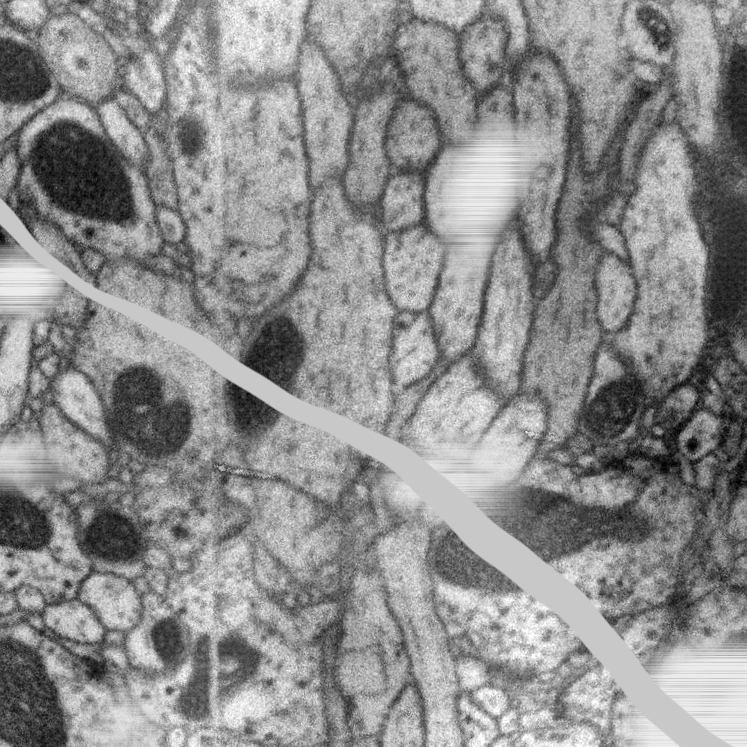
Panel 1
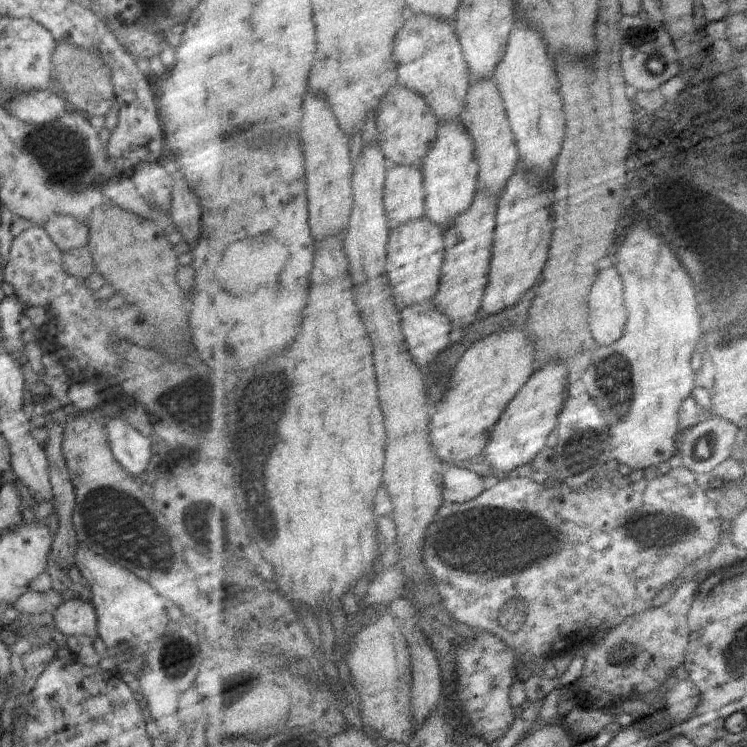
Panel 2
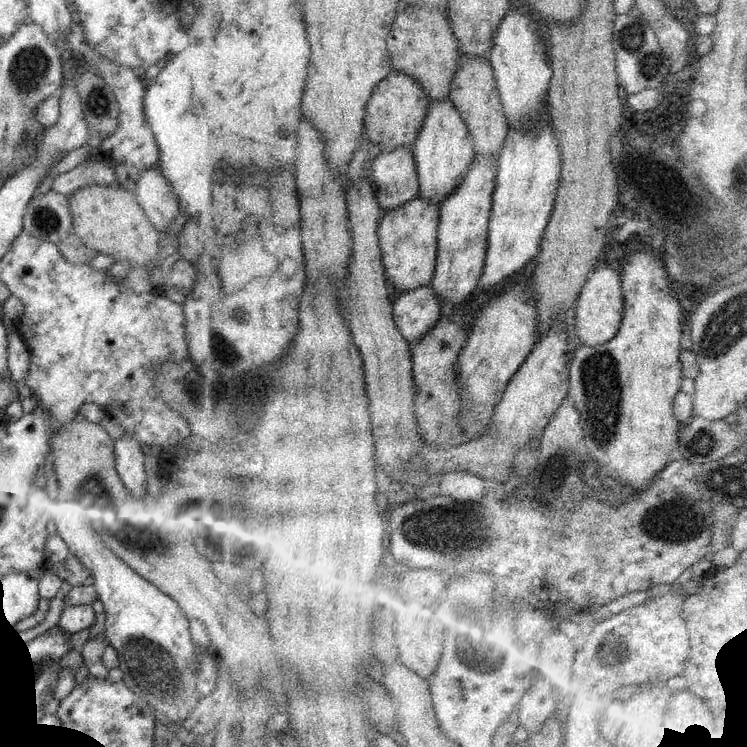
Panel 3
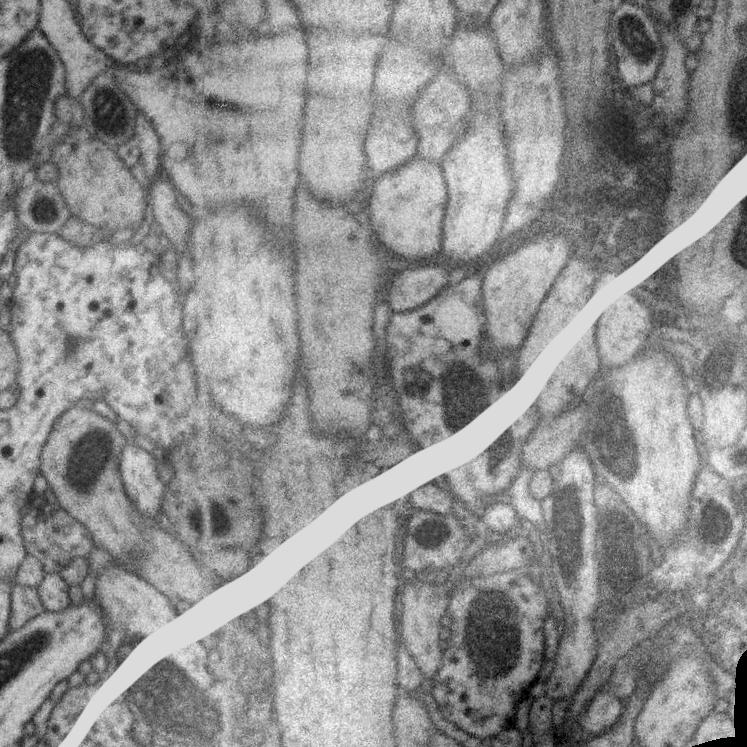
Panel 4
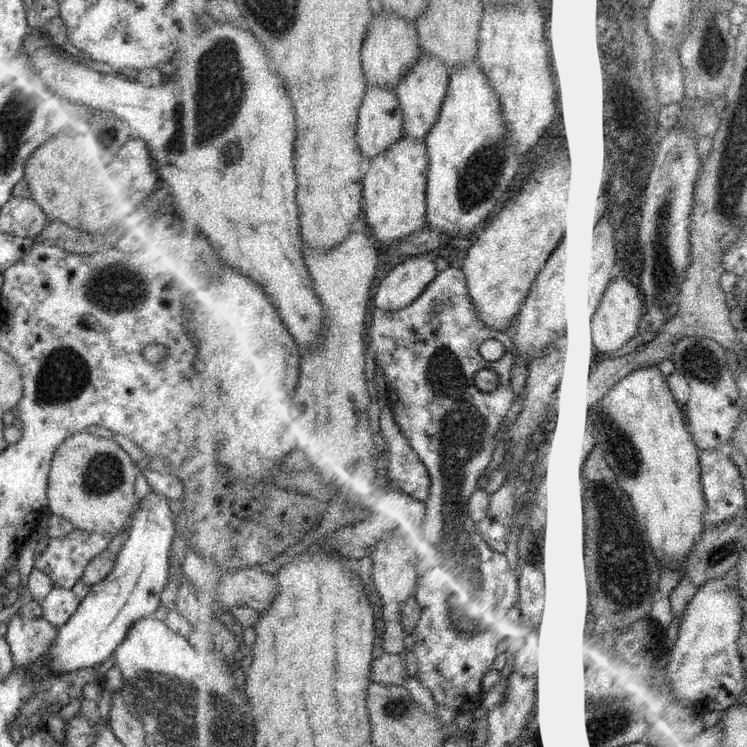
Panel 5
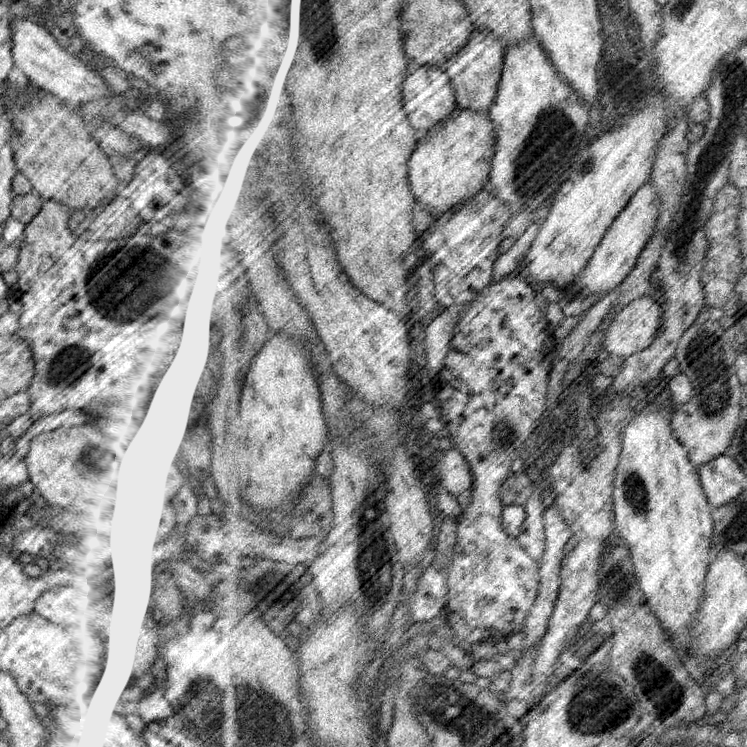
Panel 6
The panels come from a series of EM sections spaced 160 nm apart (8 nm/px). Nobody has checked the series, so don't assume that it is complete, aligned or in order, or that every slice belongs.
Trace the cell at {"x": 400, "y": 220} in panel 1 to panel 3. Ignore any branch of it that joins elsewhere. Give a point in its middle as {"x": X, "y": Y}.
{"x": 397, "y": 174}

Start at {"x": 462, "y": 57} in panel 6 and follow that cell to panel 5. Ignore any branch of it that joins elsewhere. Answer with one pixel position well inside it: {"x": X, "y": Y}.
{"x": 422, "y": 96}

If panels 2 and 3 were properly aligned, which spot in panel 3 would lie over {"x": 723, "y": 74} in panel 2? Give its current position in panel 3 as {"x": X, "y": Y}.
{"x": 714, "y": 71}

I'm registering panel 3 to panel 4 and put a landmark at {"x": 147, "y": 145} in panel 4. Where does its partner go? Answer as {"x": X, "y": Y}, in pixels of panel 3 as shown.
{"x": 150, "y": 156}

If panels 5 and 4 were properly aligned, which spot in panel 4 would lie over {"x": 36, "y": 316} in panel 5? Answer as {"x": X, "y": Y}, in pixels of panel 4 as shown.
{"x": 50, "y": 297}

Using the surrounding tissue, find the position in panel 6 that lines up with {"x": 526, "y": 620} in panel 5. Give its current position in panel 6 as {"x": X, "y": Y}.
{"x": 566, "y": 620}

